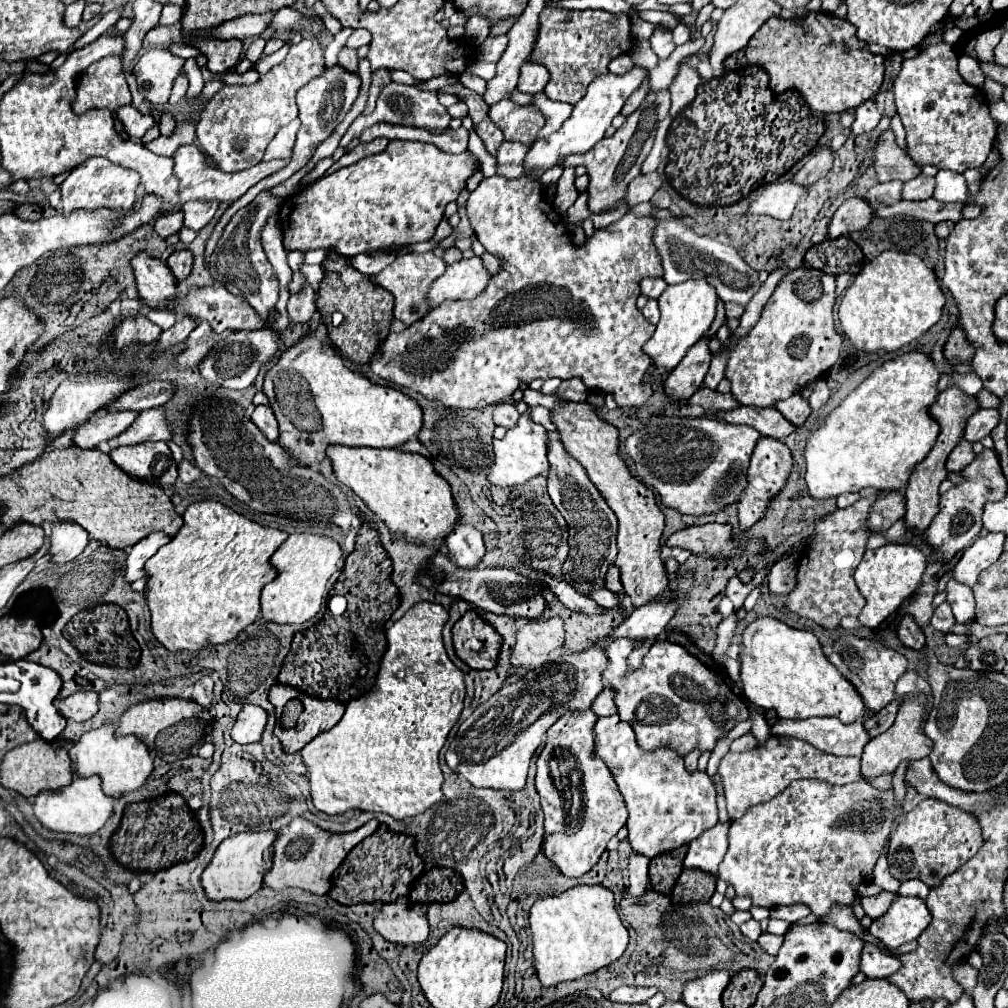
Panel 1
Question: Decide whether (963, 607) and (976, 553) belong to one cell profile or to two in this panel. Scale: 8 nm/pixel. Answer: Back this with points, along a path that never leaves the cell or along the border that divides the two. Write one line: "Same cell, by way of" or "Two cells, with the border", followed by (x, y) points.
Two cells, with the border (953, 570), (953, 576), (956, 581), (962, 582), (962, 585), (967, 585), (968, 587), (972, 588)

